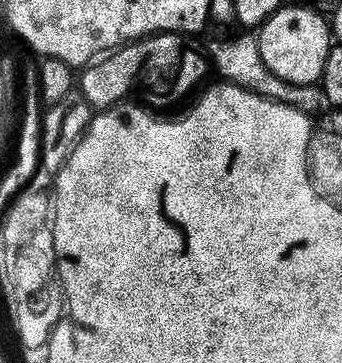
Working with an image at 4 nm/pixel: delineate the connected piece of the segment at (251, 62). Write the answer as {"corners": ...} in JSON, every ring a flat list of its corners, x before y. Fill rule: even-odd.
{"corners":[[250,32,238,33,242,34,236,35,235,38,222,38,219,42,214,42,208,46,209,61,216,74,218,70,219,76,222,77,219,79,236,86,242,86,254,94,259,94,262,98,272,99,273,102,283,102,289,106,294,106,297,110,304,111,308,116,314,116,314,113,317,115,323,109,323,107,321,108,324,106,321,85,305,86,304,84,292,84,280,80,280,76,276,76,268,68,268,64,264,64,264,60,260,56,257,37]]}

